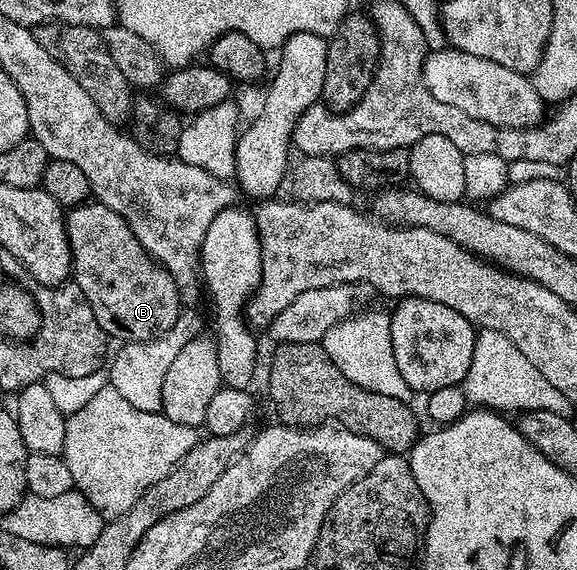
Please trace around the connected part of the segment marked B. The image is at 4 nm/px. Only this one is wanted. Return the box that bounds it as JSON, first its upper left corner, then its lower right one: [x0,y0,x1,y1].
[64,199,182,343]

